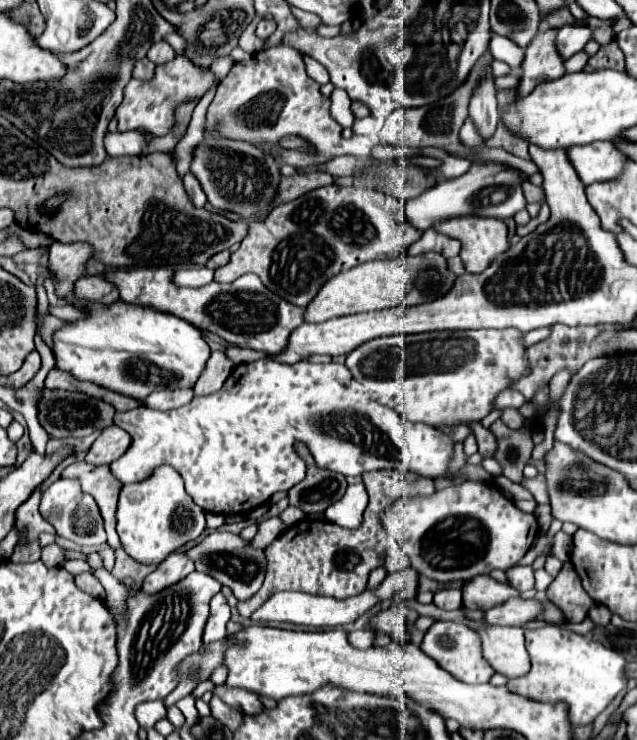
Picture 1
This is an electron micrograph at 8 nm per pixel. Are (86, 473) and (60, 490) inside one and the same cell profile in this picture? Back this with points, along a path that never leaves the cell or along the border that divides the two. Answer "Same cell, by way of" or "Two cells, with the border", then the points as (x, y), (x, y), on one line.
Two cells, with the border (61, 477), (79, 481), (82, 492), (89, 494), (96, 501), (99, 513), (103, 518), (104, 530), (107, 534), (105, 545)

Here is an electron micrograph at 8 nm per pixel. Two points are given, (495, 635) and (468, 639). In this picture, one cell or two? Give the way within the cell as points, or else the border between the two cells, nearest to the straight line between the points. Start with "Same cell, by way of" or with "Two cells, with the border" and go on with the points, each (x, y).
Two cells, with the border (477, 632), (480, 635), (480, 638), (482, 639), (483, 655), (486, 657), (486, 660), (494, 667), (495, 673)

